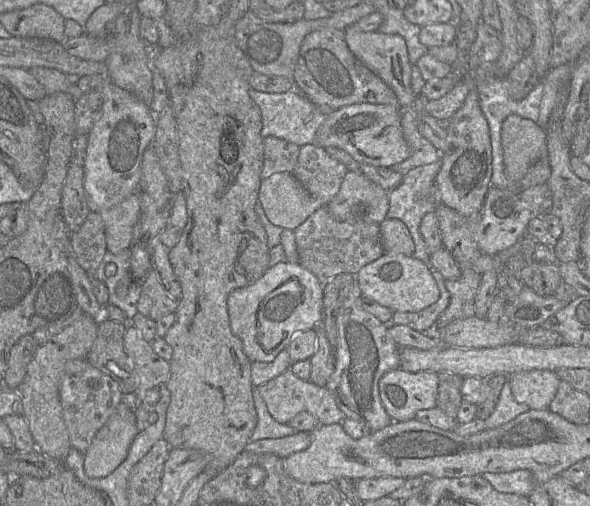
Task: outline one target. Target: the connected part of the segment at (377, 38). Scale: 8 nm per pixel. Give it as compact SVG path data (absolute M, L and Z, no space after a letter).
M351 25L344 31L349 50L393 90L400 108L414 107L418 95L415 95L411 88L411 68L413 65L409 61L404 38L398 34L384 34L378 31L363 32L356 25Z

